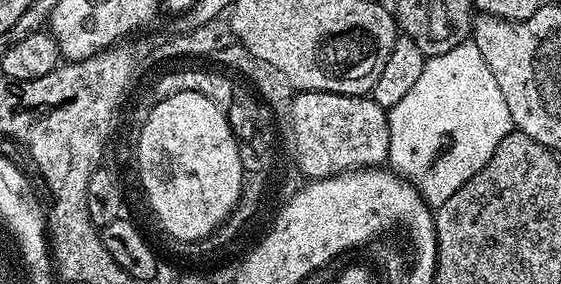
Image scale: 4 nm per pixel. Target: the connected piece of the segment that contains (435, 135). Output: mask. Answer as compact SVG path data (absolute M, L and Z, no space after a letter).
M471 41L454 45L450 53L433 55L425 58L424 68L414 89L409 89L406 97L398 101L398 105L387 108L389 121L389 153L387 166L395 174L408 183L413 183L429 208L435 209L446 205L490 157L494 157L494 149L514 128L510 117L510 108L506 105L506 97L502 97L502 89L498 89L498 81L494 81L494 73L490 73L490 65L486 65L486 57L482 57L478 45Z

